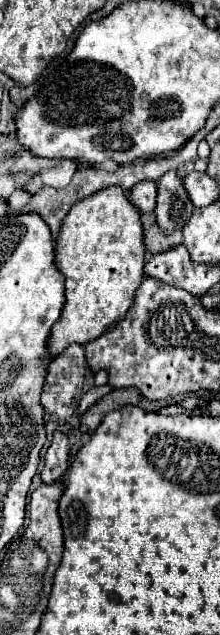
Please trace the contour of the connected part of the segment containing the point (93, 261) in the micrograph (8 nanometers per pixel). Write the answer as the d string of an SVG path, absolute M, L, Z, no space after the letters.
M120 187L102 189L72 205L70 213L64 217L60 235L56 239L56 249L54 249L54 265L60 269L66 281L66 303L46 343L50 357L60 355L72 343L84 345L98 339L106 329L112 329L126 315L126 311L132 305L134 291L142 283L144 261L146 261L146 249L142 241L140 213L128 201L128 195Z

